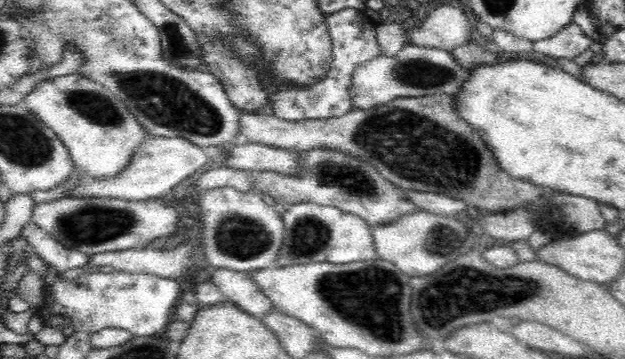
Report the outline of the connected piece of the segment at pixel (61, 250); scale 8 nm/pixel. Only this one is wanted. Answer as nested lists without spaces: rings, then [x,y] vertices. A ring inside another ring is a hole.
[[[29,222],[23,228],[21,237],[25,237],[31,246],[35,247],[39,257],[59,273],[67,272],[71,268],[83,268],[89,265],[91,255],[63,246],[34,222]]]

